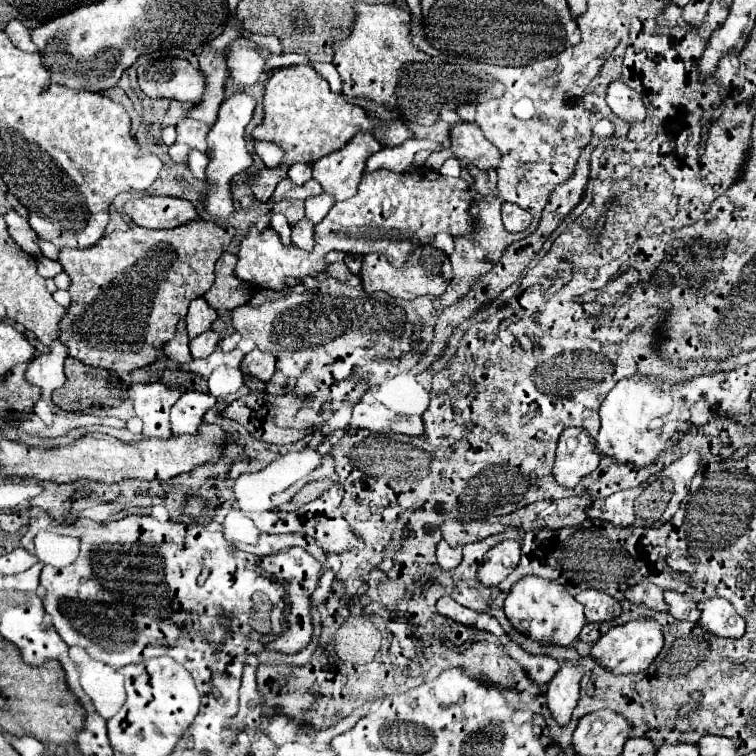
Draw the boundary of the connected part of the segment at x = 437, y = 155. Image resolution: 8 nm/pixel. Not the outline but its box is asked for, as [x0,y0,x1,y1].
[425,122,500,172]

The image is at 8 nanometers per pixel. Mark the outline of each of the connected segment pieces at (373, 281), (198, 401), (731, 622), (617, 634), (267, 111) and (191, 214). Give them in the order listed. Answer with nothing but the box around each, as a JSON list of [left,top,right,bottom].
[[360,246,452,300],[170,392,216,434],[698,598,744,638],[590,620,664,674],[254,64,414,168],[124,196,198,228]]

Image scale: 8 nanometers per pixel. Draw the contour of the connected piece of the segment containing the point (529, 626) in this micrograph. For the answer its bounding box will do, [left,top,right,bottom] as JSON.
[504,576,586,646]

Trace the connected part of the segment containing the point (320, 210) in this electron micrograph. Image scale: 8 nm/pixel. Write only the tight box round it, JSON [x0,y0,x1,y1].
[306,194,334,224]

